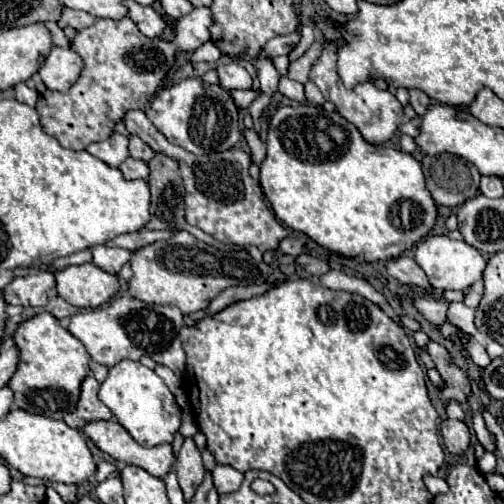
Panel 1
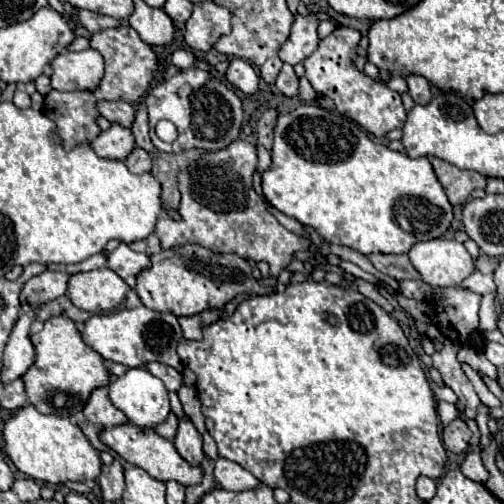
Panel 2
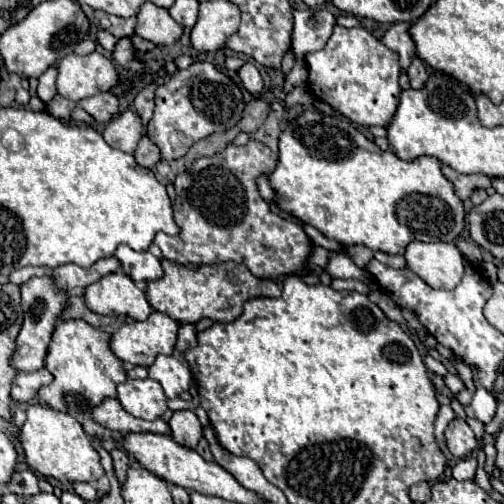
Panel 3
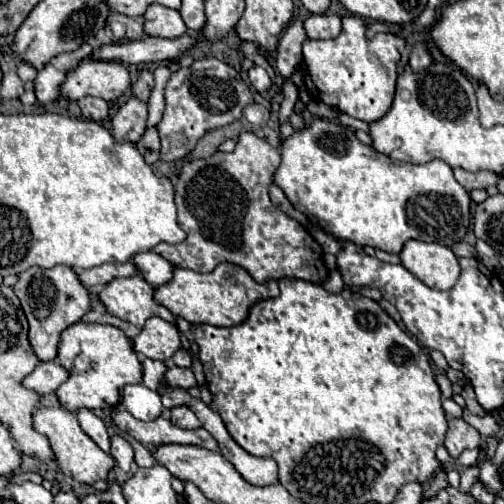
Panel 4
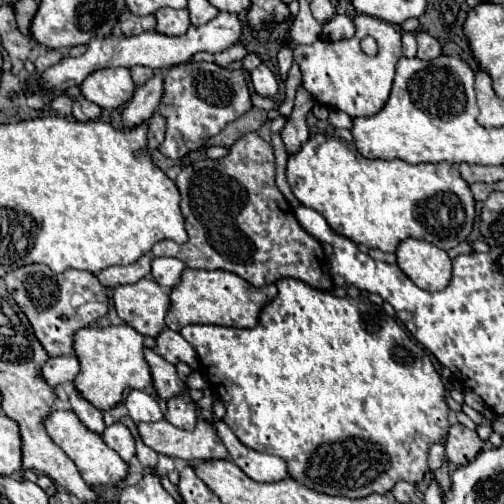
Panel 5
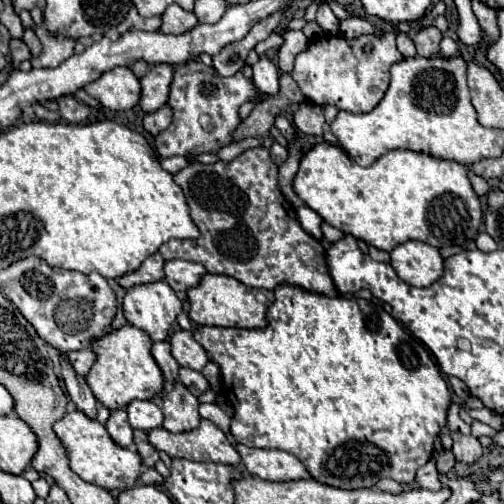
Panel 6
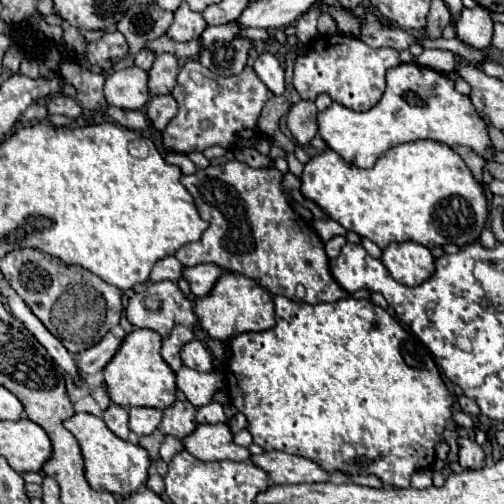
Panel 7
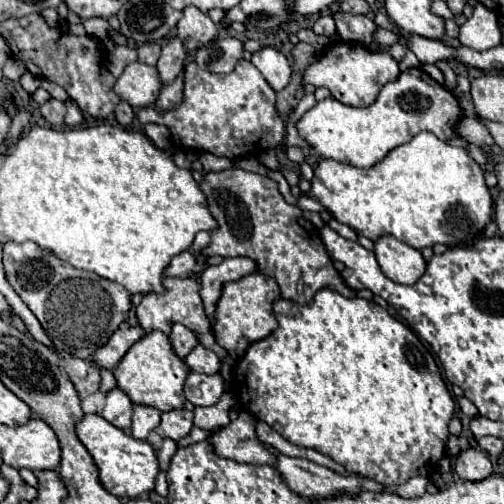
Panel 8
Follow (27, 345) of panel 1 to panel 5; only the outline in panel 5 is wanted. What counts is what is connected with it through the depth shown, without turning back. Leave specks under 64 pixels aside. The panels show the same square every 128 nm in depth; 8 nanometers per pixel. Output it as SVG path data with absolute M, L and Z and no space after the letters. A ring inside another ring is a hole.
M106 326L106 328L80 328L74 336L74 354L80 360L80 372L74 380L74 388L98 410L112 410L120 404L130 388L148 388L152 384L150 368L142 354L144 336L134 328L122 326Z

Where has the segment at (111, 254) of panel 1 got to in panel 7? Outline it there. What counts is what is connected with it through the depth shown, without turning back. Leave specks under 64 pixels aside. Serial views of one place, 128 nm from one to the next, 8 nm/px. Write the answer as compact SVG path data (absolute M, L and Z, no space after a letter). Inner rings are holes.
M200 264L200 266L192 266L192 268L184 268L182 276L188 280L190 290L194 296L206 296L210 292L210 288L214 286L214 282L218 280L218 276L222 276L224 270L220 266L214 264Z

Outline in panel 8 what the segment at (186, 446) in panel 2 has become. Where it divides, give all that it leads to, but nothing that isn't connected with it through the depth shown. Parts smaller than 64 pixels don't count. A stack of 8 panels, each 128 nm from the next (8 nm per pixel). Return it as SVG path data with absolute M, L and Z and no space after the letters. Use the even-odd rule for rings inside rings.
M180 408L180 410L170 410L162 414L162 422L156 428L156 432L162 438L172 438L172 440L180 440L184 436L190 434L192 430L192 420L194 420L194 412L188 408Z

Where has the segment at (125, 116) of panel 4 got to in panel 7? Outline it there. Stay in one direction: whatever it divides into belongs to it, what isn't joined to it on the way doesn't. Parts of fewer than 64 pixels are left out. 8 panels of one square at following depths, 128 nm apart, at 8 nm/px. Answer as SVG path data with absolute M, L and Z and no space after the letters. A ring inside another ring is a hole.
M174 54L156 56L154 66L148 72L150 96L170 94L172 88L176 86L176 74L178 74L178 60L176 60Z

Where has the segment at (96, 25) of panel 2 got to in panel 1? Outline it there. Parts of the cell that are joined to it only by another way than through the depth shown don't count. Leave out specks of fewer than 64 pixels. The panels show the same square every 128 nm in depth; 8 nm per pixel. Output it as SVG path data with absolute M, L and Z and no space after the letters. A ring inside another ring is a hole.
M64 8L64 10L62 10L62 16L60 16L60 20L58 20L58 26L60 26L60 28L66 28L66 26L84 28L84 26L90 26L90 24L94 24L94 18L92 18L88 12L70 10L70 8Z

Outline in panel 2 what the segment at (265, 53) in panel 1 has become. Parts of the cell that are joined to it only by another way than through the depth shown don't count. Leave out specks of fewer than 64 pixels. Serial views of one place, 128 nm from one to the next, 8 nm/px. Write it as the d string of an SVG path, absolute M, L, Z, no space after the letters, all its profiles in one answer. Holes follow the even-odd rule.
M314 14L308 16L296 16L292 24L292 32L288 36L288 40L280 46L278 56L282 62L288 64L298 64L304 58L308 58L316 46L318 46L318 34L316 34L316 26L318 26L318 18Z

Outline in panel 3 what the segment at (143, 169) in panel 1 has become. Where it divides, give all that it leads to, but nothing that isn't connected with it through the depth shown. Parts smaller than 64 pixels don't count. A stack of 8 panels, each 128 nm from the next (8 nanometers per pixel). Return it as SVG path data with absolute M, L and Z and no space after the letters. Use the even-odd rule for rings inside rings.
M142 136L134 150L134 158L140 166L154 168L154 164L160 160L160 150L154 146L154 142L148 136Z

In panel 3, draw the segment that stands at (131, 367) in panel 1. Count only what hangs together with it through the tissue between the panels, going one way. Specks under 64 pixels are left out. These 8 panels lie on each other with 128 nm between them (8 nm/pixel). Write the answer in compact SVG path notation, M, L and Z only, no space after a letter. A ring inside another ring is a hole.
M126 380L118 386L118 402L122 408L142 420L156 420L166 412L166 396L156 380Z

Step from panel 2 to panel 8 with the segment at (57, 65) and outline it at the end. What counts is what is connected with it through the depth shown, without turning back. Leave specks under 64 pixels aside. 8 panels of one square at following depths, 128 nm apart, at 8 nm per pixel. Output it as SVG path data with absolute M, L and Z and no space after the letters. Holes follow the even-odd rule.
M140 62L128 64L122 76L114 84L114 92L132 108L152 106L158 98L160 88L162 84L160 84L156 68L140 64Z

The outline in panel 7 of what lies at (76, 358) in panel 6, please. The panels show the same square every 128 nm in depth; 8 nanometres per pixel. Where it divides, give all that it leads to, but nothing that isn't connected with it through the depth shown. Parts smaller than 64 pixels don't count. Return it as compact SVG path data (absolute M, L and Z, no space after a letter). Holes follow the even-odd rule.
M106 334L98 344L94 344L92 348L80 352L80 360L78 360L78 368L80 368L81 375L88 376L88 374L96 374L100 372L108 360L116 354L120 346L120 338L116 338L114 334Z

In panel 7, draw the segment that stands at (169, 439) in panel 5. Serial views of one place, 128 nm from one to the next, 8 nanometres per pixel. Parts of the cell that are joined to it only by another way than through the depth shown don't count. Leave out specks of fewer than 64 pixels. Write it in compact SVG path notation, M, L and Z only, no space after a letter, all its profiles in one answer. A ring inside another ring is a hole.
M198 424L192 434L180 440L182 446L192 452L198 460L236 460L244 462L250 458L248 448L236 446L232 442L232 432L228 424Z

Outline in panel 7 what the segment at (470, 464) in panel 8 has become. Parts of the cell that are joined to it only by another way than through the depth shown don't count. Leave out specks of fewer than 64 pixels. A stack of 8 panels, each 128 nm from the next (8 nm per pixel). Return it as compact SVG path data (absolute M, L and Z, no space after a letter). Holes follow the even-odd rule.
M458 438L458 462L462 468L482 468L484 450L474 438Z

